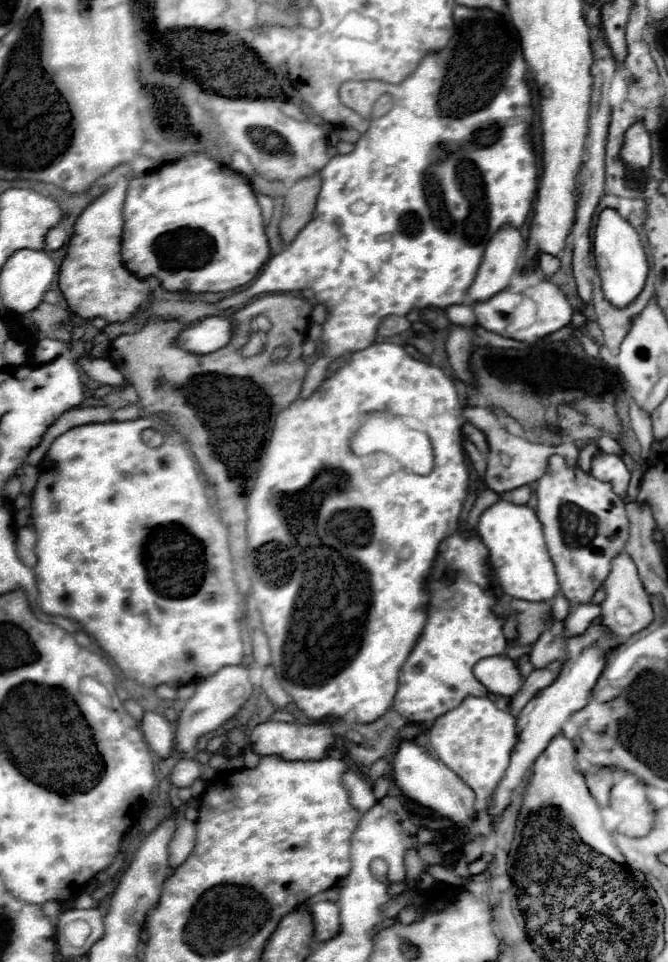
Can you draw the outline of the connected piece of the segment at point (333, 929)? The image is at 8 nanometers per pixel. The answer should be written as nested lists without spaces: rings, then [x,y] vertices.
[[[317,902],[311,906],[315,918],[315,940],[325,942],[339,934],[339,906],[335,902]]]

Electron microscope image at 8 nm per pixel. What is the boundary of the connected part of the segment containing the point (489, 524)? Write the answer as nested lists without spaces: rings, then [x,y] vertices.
[[[507,500],[495,502],[487,508],[477,524],[479,536],[489,548],[491,564],[495,568],[495,576],[503,592],[511,598],[531,600],[531,602],[547,602],[557,596],[559,582],[555,576],[553,560],[547,552],[543,524],[539,524],[537,512],[531,506],[517,506]]]

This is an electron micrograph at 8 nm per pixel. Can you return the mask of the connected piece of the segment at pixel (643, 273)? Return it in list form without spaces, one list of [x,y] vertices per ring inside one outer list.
[[[607,208],[599,216],[593,246],[595,246],[595,264],[597,264],[597,272],[601,278],[601,288],[603,288],[605,298],[615,308],[629,306],[641,294],[645,280],[647,280],[647,272],[649,272],[647,256],[641,246],[637,230],[627,220],[623,220],[617,214],[617,210]]]

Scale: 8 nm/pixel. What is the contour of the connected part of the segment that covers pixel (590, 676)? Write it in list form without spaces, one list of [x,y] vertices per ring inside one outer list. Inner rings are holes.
[[[595,618],[589,628],[583,634],[571,636],[565,642],[565,657],[563,658],[563,666],[555,680],[555,682],[545,688],[541,694],[533,696],[525,708],[519,714],[519,744],[513,750],[511,756],[511,764],[505,772],[505,778],[501,780],[495,796],[493,796],[493,808],[491,814],[495,816],[495,822],[499,820],[499,814],[509,806],[511,798],[517,794],[517,790],[523,786],[523,778],[529,774],[531,766],[535,764],[537,756],[547,748],[547,744],[561,732],[563,722],[577,710],[581,710],[591,696],[591,690],[605,666],[605,654],[611,650],[613,646],[613,636],[611,632],[607,632],[607,628],[603,628],[601,618]]]

